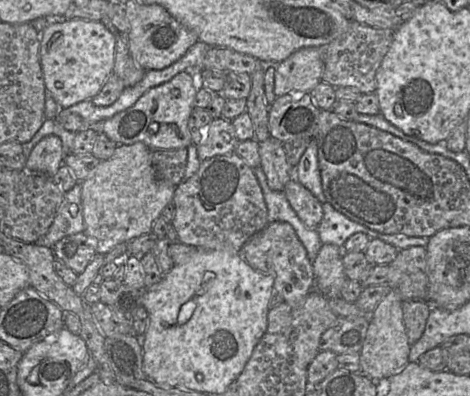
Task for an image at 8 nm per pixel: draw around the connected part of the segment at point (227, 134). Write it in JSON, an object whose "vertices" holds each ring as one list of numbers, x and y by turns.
{"vertices":[[222,118,213,119,198,145,198,157,201,161,235,152,239,140,232,122]]}

